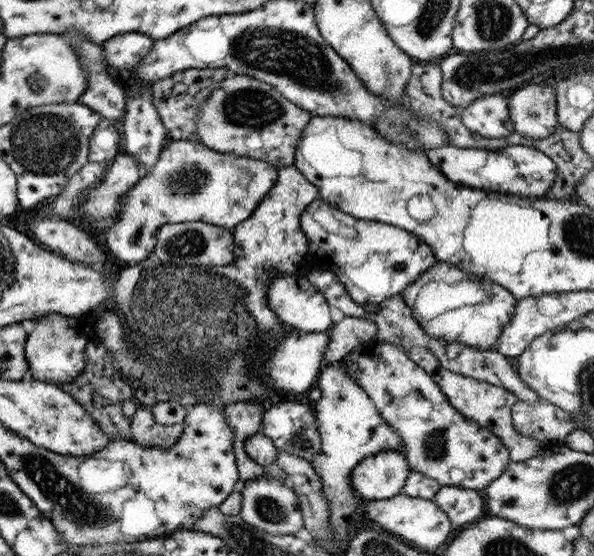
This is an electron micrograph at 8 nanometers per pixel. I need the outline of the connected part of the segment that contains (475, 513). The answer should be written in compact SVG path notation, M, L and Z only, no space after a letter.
M440 486L433 501L449 519L451 538L486 515L483 494L477 490Z

